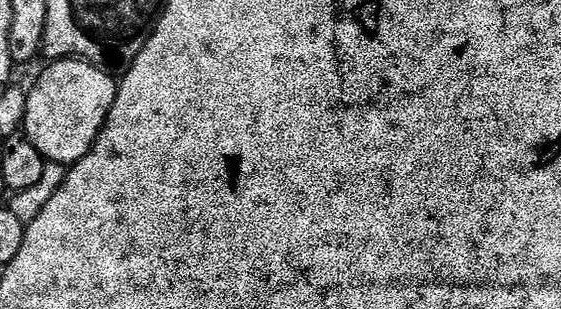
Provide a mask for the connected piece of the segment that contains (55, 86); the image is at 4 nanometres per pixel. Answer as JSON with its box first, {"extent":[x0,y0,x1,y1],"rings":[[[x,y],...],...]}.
{"extent":[24,59,118,167],"rings":[[[58,59],[47,65],[50,66],[39,75],[34,90],[31,88],[26,94],[28,107],[24,136],[47,162],[69,167],[84,159],[84,155],[88,155],[88,151],[94,146],[94,140],[98,137],[118,94],[118,81],[110,78],[105,68],[81,59]]]}

